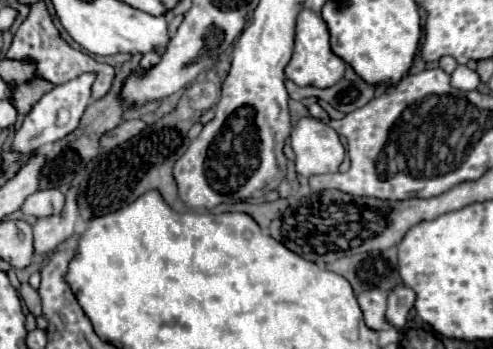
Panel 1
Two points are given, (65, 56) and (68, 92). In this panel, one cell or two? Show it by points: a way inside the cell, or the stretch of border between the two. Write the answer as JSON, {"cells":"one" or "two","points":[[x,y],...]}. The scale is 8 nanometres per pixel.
{"cells":"two","points":[[54,86],[63,85],[63,83],[72,81],[85,73],[94,73],[96,79],[91,87],[91,99],[93,101]]}

